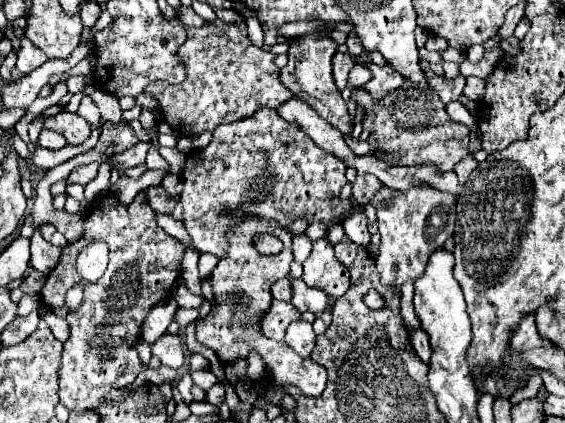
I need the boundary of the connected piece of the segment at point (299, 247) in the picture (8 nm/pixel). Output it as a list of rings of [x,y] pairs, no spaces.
[[[298,235],[298,237],[294,237],[292,249],[294,249],[294,259],[298,263],[302,263],[308,259],[308,253],[312,251],[312,241],[306,235]]]

